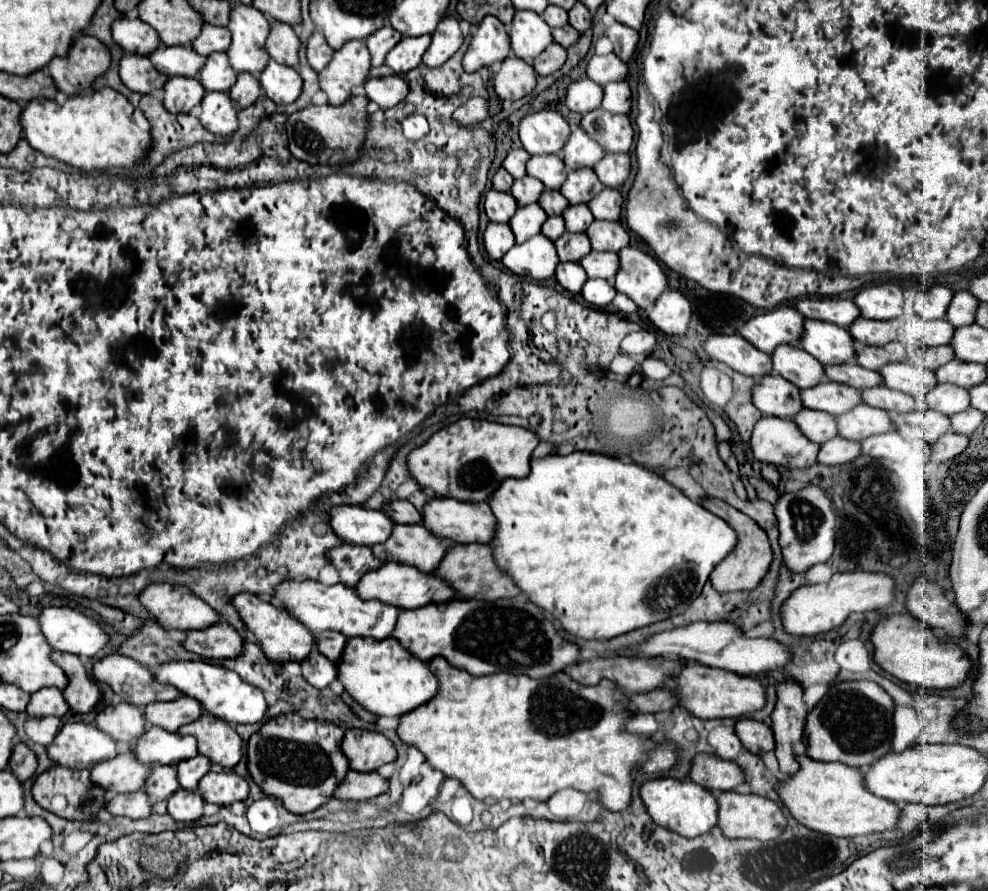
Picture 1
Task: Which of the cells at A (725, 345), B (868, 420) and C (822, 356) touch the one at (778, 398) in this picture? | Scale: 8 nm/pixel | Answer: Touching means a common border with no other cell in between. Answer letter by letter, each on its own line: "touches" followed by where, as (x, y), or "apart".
A: touches (764, 375)
B: apart
C: apart

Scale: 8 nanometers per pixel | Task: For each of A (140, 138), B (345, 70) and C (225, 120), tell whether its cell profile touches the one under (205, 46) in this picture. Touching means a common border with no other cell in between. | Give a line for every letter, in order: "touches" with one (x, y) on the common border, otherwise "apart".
A: apart
B: apart
C: apart

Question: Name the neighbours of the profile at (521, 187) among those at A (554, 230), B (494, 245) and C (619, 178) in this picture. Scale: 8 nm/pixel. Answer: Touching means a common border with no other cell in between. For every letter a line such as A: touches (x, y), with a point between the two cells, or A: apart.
A: apart
B: apart
C: apart

